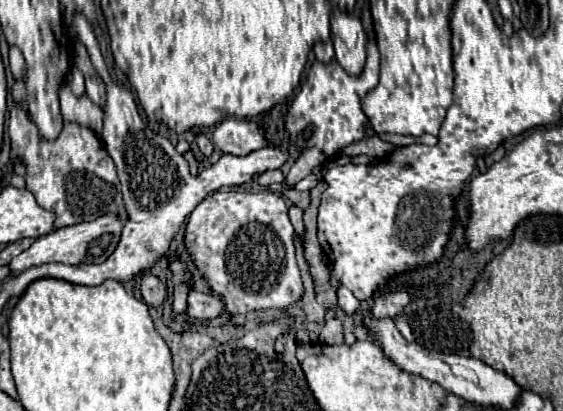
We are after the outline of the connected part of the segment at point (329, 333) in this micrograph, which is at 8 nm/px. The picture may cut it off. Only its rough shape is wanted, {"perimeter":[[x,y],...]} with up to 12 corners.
{"perimeter":[[326,318],[319,342],[344,343],[343,327],[338,318]]}

